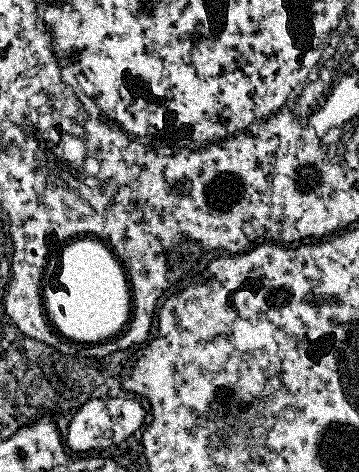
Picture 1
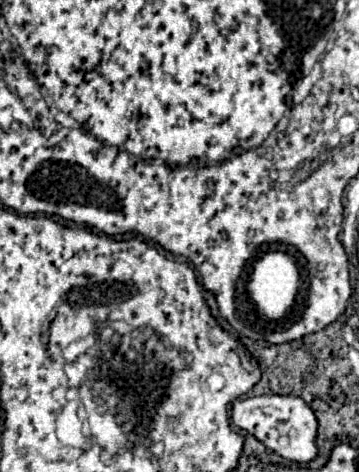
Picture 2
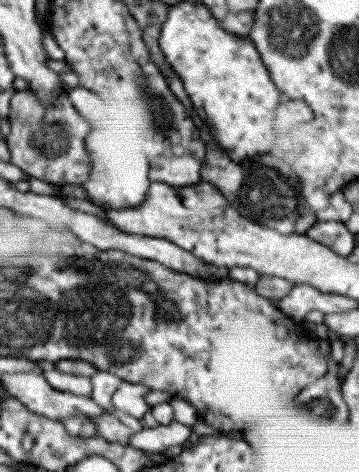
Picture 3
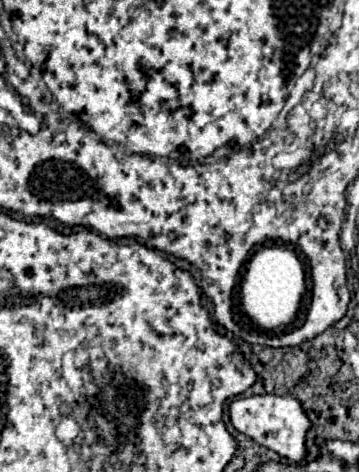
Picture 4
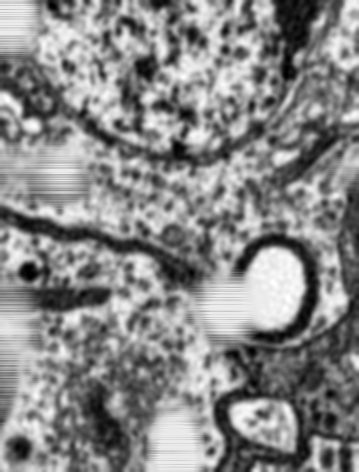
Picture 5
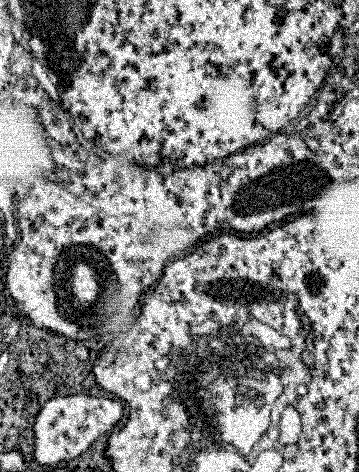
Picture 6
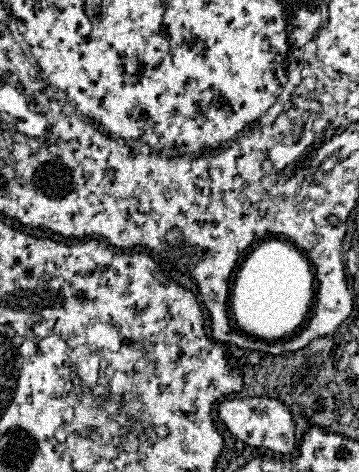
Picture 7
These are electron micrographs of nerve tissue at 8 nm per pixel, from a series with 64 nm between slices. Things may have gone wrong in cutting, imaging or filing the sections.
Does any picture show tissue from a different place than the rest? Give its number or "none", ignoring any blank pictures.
3

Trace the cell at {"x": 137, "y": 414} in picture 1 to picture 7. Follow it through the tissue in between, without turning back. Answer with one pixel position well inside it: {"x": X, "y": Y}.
{"x": 260, "y": 422}

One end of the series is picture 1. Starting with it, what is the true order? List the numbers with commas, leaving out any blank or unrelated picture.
1, 7, 5, 4, 2, 6

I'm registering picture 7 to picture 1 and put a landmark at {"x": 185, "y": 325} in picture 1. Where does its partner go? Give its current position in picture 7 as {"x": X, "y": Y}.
{"x": 173, "y": 325}

